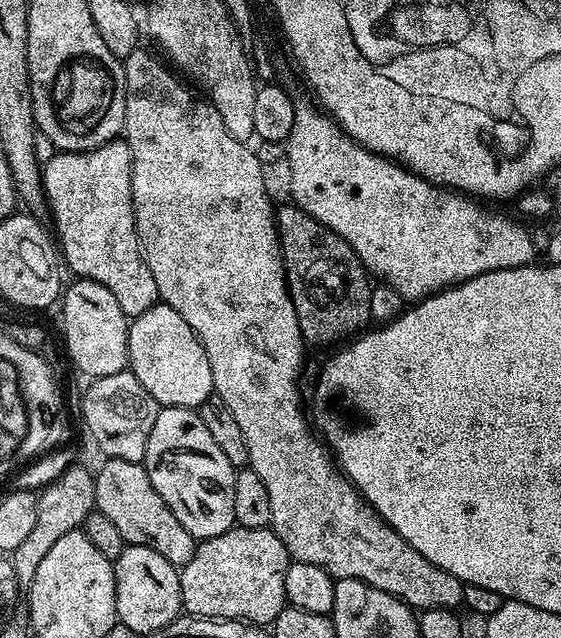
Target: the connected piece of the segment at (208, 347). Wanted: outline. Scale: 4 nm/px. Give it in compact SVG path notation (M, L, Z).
M138 48L133 50L125 59L125 128L123 131L123 137L126 142L129 143L129 151L131 152L131 160L133 161L133 167L131 168L131 188L133 189L133 219L137 225L137 238L141 241L141 255L145 257L145 263L147 268L151 268L151 276L155 276L155 288L157 289L157 297L162 303L171 308L175 308L175 312L179 312L179 316L183 316L183 320L187 320L187 324L191 324L191 328L195 332L195 336L203 344L203 352L207 352L207 364L211 364L211 380L213 381L213 392L214 395L219 399L223 400L223 404L227 404L227 409L230 410L231 416L235 416L235 421L239 423L239 429L243 432L243 440L247 440L247 456L249 457L248 469L255 472L255 476L259 476L259 480L263 480L263 485L267 488L267 496L271 499L271 520L269 521L269 526L271 527L273 533L279 536L279 540L283 540L283 544L287 548L290 559L295 562L302 562L303 564L315 564L319 568L323 568L328 572L328 574L334 579L338 578L354 578L360 582L365 582L371 588L379 588L383 592L387 592L391 596L396 598L402 598L408 604L416 608L418 611L430 610L436 606L443 606L446 608L457 608L462 605L465 596L465 586L461 581L459 581L455 576L451 576L451 572L447 572L443 568L439 568L435 564L431 564L431 560L427 560L427 556L419 556L419 552L415 552L415 548L411 548L411 544L407 544L407 540L403 540L403 536L399 536L392 530L385 521L377 515L377 513L370 508L369 503L361 497L358 490L350 484L348 478L341 473L334 457L329 453L328 449L319 441L318 435L314 433L311 429L310 419L301 411L301 390L297 387L297 381L301 378L301 369L305 366L305 349L307 349L307 343L304 336L301 334L301 329L299 328L299 320L295 316L295 304L291 300L289 295L289 286L285 282L285 261L281 255L281 238L277 234L277 220L275 217L275 206L274 203L269 203L269 194L265 191L265 174L266 171L263 169L263 165L257 159L256 153L246 143L235 140L235 136L231 136L231 132L227 132L227 128L223 124L223 119L219 117L219 112L215 112L215 108L209 101L204 97L192 94L183 83L180 82L182 79L178 77L176 73L160 57L156 58L153 54L148 54L144 48Z

